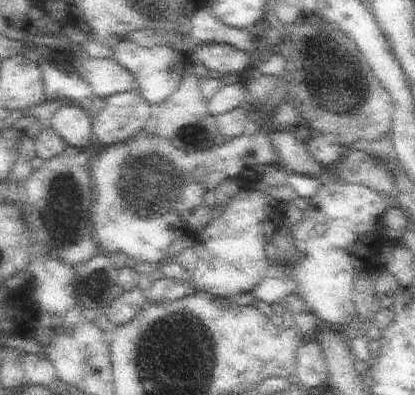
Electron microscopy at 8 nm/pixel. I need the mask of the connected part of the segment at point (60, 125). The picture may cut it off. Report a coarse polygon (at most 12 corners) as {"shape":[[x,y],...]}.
{"shape":[[75,103],[48,123],[68,145],[87,149],[94,138],[93,114]]}

